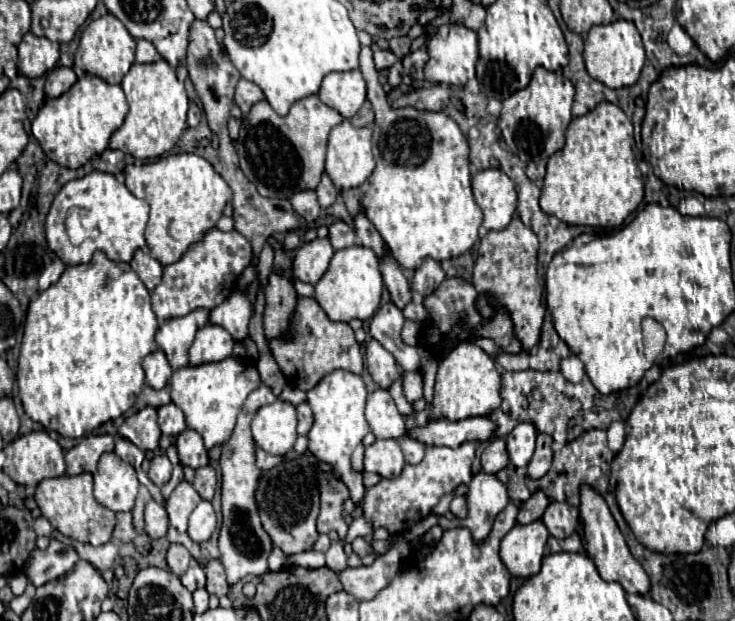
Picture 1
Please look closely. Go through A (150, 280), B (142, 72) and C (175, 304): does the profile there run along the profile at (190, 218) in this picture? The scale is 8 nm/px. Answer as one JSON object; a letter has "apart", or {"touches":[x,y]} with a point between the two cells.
{"A":{"touches":[154,257]},"B":{"touches":[152,159]},"C":{"touches":[189,247]}}

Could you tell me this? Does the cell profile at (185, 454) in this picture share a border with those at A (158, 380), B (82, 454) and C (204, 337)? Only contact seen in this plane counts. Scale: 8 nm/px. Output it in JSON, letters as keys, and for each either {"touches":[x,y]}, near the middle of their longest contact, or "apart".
{"A":"apart","B":"apart","C":"apart"}

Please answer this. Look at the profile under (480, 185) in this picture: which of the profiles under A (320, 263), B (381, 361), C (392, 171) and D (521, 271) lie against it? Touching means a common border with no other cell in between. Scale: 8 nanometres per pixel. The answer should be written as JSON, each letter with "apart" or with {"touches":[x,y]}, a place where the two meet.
{"A":"apart","B":"apart","C":{"touches":[476,203]},"D":{"touches":[501,228]}}

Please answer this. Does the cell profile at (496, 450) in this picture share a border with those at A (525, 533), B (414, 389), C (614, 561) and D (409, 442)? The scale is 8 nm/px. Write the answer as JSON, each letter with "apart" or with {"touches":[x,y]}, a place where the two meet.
{"A":"apart","B":"apart","C":"apart","D":"apart"}

